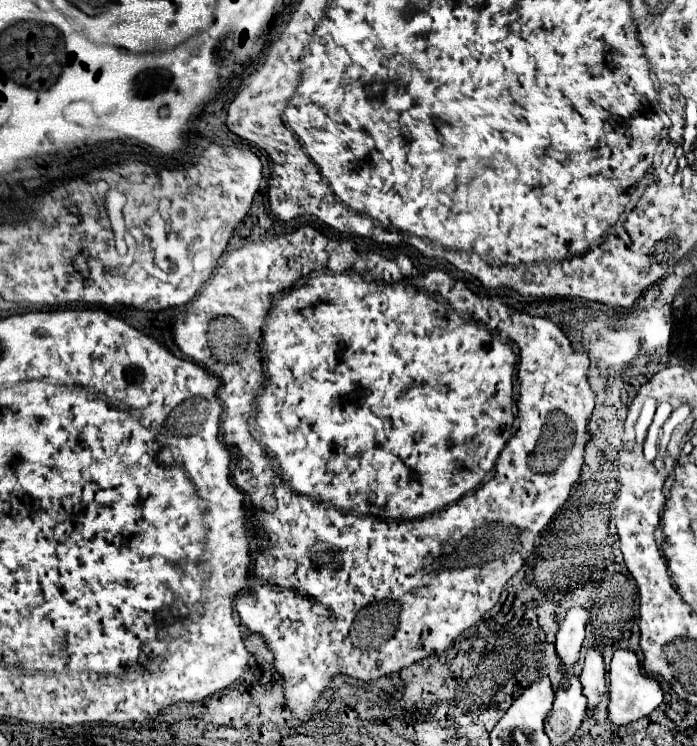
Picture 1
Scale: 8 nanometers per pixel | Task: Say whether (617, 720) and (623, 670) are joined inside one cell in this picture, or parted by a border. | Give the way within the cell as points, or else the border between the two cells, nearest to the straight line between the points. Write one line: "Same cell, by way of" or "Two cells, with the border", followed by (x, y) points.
Same cell, by way of (616, 695)

